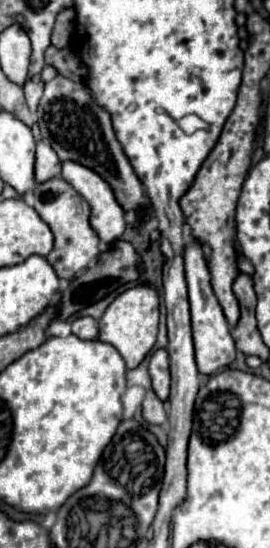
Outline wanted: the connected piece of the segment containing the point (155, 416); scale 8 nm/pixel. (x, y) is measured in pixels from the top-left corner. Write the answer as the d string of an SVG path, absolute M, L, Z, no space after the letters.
M153 390L147 392L145 400L143 400L143 420L147 424L157 424L163 426L167 422L167 412L165 412L165 404L155 396Z

